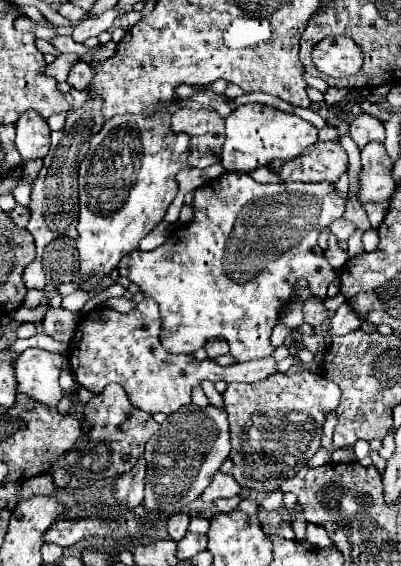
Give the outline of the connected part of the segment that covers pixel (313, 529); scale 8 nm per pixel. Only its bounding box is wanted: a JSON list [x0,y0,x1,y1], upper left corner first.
[307,524,331,548]

